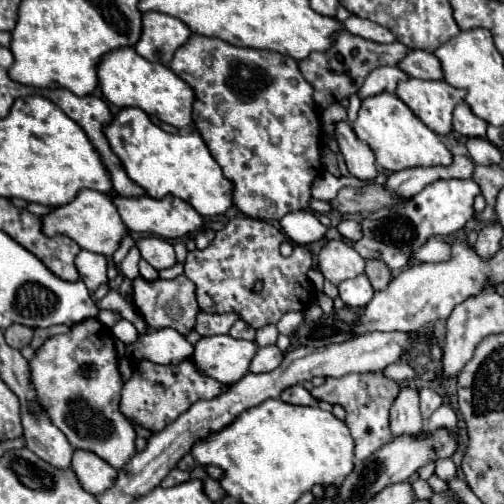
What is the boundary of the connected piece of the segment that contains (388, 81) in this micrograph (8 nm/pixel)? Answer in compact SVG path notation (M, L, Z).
M380 66L370 72L364 86L358 90L358 98L364 100L368 96L376 96L382 92L394 92L400 80L406 80L406 72L402 72L398 66Z

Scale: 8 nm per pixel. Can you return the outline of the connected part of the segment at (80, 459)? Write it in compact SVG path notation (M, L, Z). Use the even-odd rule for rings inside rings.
M88 450L74 452L72 470L80 486L94 496L98 496L102 490L108 490L114 484L114 478L118 474L108 462L104 462L102 458L98 458L94 452Z

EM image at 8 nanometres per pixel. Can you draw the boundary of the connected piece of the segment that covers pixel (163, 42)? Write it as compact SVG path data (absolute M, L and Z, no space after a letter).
M144 12L142 14L142 36L136 42L134 50L148 62L168 64L176 52L188 38L190 28L168 14L162 12Z

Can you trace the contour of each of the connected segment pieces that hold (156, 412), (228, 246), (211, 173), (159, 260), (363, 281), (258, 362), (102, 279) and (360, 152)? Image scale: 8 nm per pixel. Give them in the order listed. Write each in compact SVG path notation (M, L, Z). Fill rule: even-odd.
M184 360L180 364L170 364L170 366L136 362L132 378L122 388L120 412L128 420L136 422L138 426L150 432L160 432L164 426L174 422L182 412L186 412L200 398L216 398L224 390L226 386L222 386L220 382L214 382L212 378L202 378L202 374L194 370L194 364L190 360Z
M238 214L230 218L222 230L216 232L214 240L204 250L196 248L188 252L184 264L184 276L196 284L196 298L200 310L216 314L234 312L256 330L266 324L276 324L286 312L304 312L314 302L314 288L308 280L308 270L312 268L312 254L306 246L294 244L292 256L286 258L280 254L280 242L282 242L282 232L276 226L258 218L248 218L244 214ZM256 280L264 282L264 288L260 292L254 292Z
M130 106L122 108L112 122L104 126L104 136L112 152L120 158L128 178L148 196L164 198L172 194L188 202L202 216L224 214L232 206L232 184L224 178L198 132L168 134L152 124L144 110Z
M146 236L136 240L136 248L140 250L140 256L154 266L156 270L164 270L176 264L176 256L174 256L174 248L168 240L158 238L158 236Z
M364 274L358 278L352 278L352 280L340 282L338 290L340 290L342 302L350 308L364 308L374 296L374 290Z
M264 346L258 348L256 356L250 362L250 372L270 372L280 366L284 354L278 350L278 346Z
M80 250L76 256L76 270L80 274L80 280L86 284L88 292L92 294L98 286L108 282L108 260L102 254L94 254L88 250Z
M336 122L334 138L338 142L340 154L352 176L356 176L360 180L372 180L378 174L376 160L374 160L370 146L366 146L366 142L356 138L356 134L348 126L348 122Z

